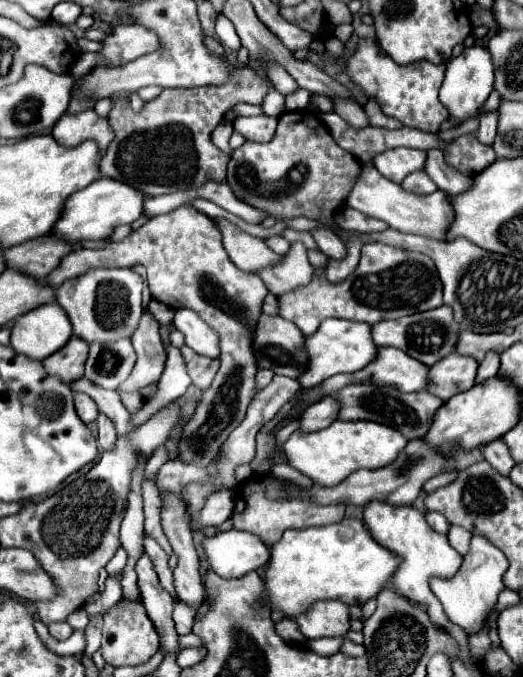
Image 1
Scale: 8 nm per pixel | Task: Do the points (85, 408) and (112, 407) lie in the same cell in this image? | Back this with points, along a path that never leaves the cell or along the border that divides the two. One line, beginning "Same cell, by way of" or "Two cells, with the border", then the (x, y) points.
Two cells, with the border (74, 392), (86, 393), (87, 395), (89, 395), (89, 397), (91, 397), (91, 399), (95, 401), (96, 406), (99, 408), (100, 412)

